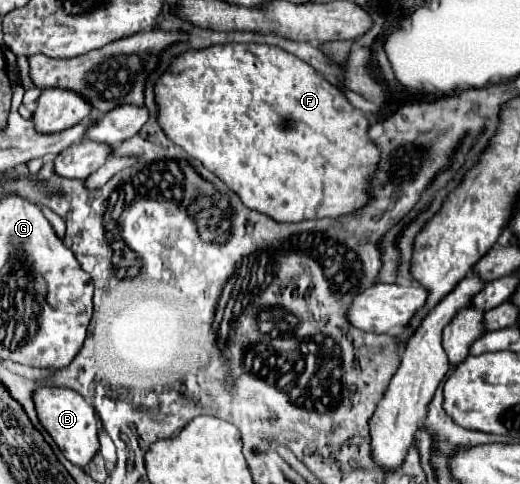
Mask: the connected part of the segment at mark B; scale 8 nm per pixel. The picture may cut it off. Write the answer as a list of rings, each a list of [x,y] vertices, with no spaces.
[[[41,386],[33,392],[33,404],[39,416],[39,422],[49,432],[53,442],[65,454],[69,462],[75,466],[85,468],[95,452],[99,452],[99,438],[97,438],[97,412],[95,408],[81,398],[75,390],[63,386]]]

